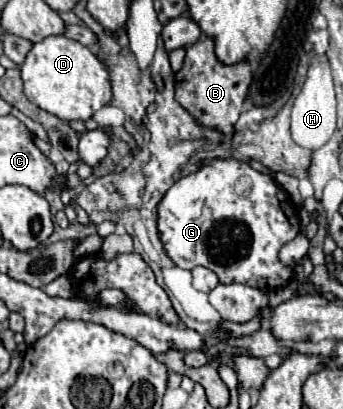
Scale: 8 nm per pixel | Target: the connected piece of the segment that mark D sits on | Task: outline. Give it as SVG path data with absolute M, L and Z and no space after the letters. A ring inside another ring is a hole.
M65 35L47 37L33 45L21 65L25 97L37 107L65 121L87 121L103 105L111 103L111 79L103 61L85 45Z

